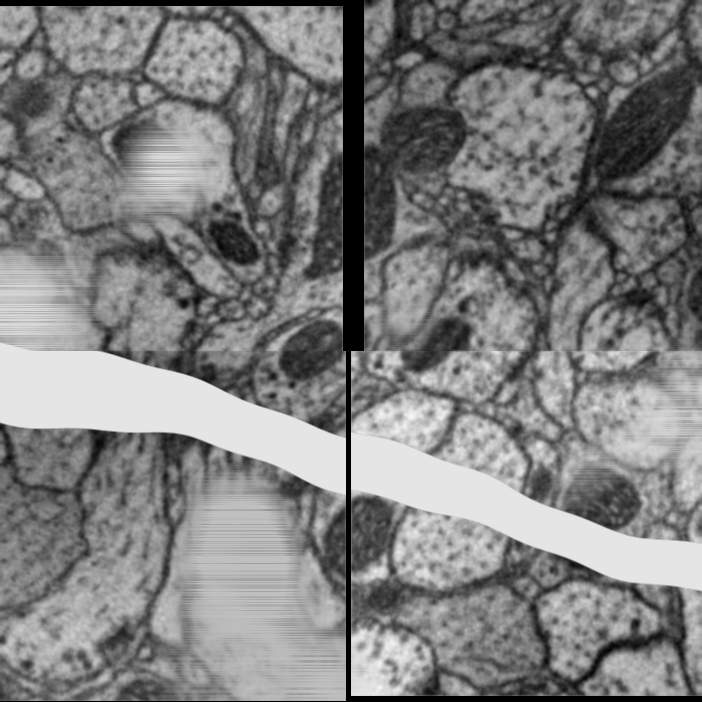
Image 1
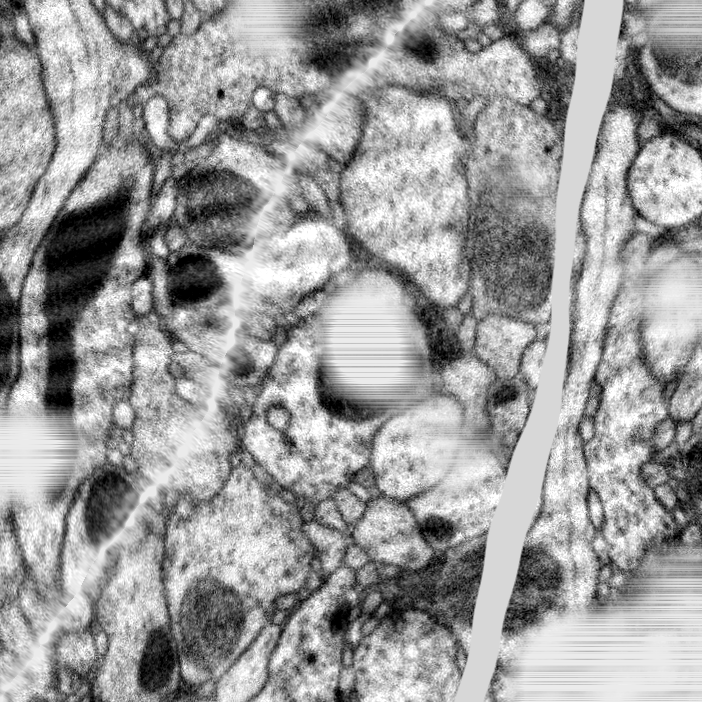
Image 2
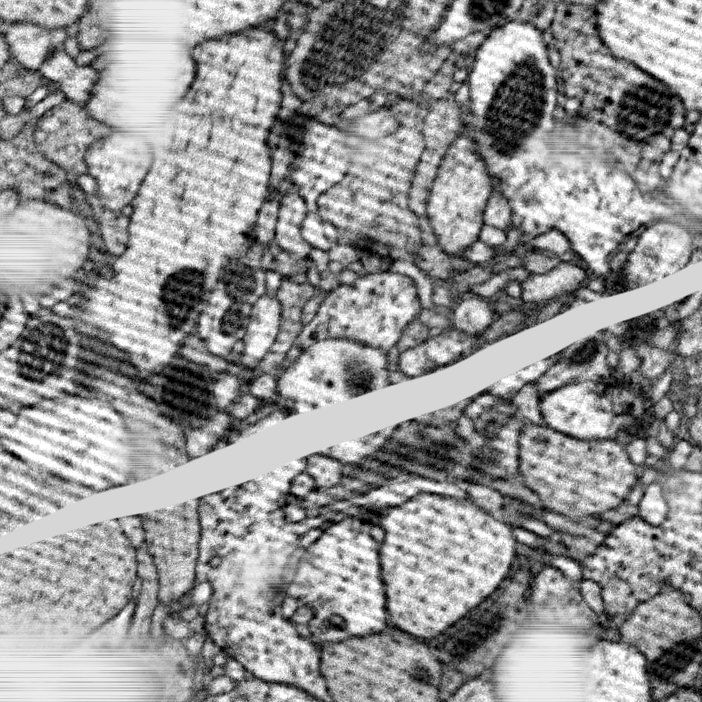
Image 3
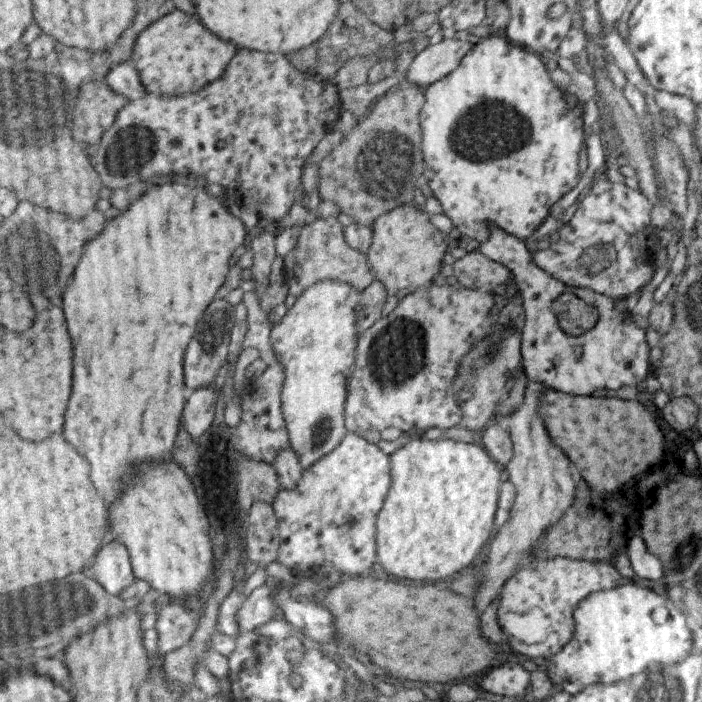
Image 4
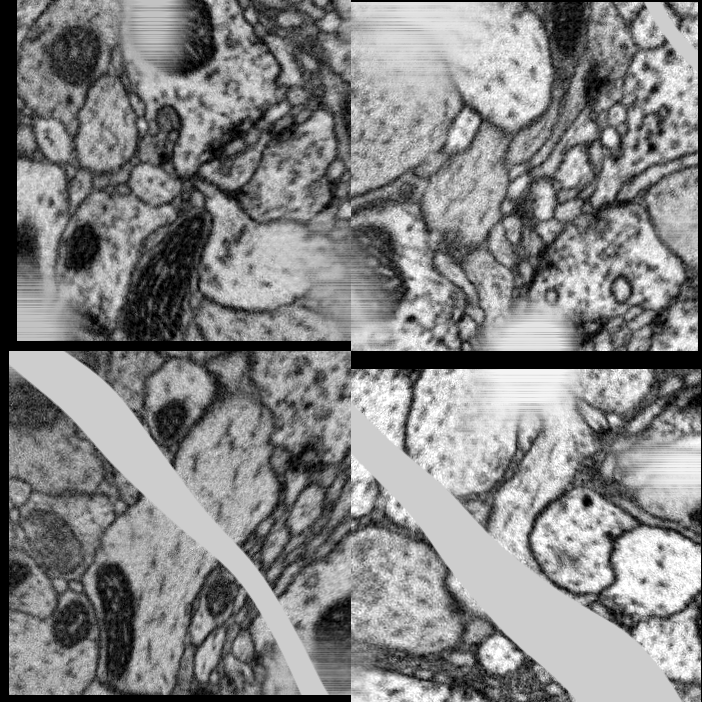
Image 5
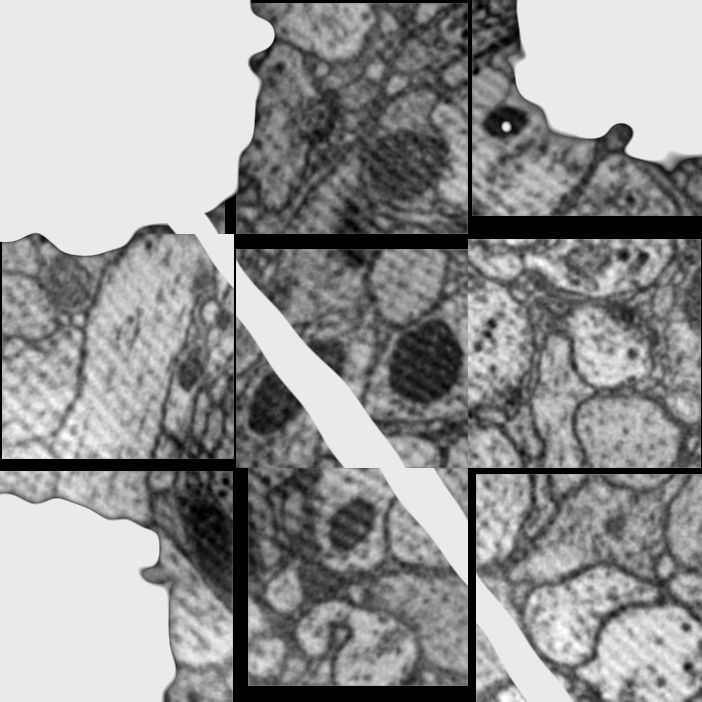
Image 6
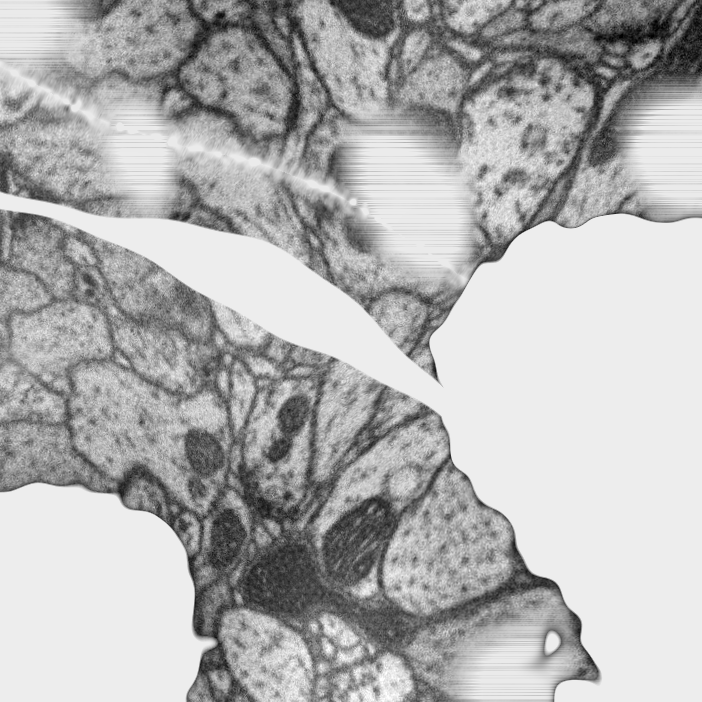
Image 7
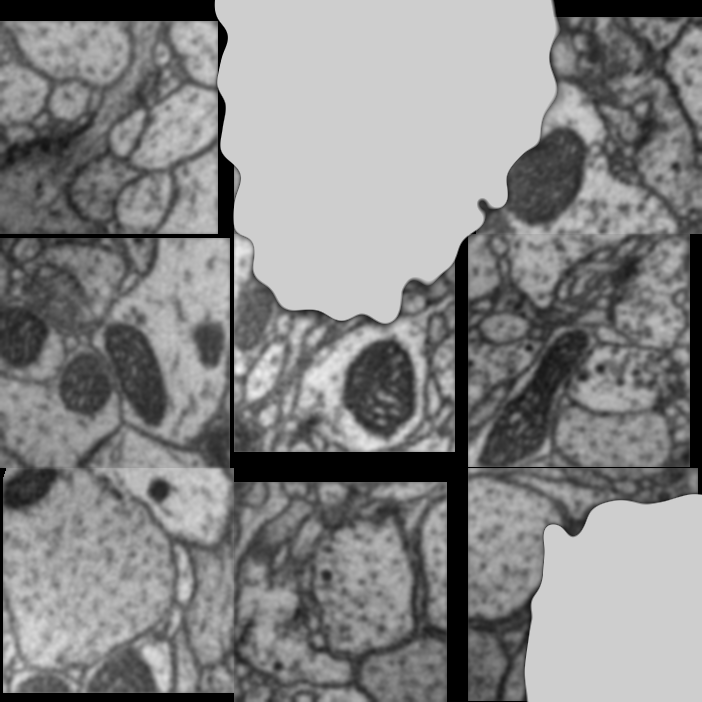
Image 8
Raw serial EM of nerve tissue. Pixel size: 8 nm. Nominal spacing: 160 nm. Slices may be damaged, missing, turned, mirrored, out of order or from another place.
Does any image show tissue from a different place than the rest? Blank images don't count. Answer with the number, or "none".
2

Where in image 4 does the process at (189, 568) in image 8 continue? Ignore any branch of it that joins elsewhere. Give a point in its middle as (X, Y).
(113, 569)

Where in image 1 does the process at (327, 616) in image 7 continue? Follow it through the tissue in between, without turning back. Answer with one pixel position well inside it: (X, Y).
(328, 609)

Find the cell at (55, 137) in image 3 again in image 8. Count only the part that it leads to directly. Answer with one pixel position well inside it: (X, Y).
(96, 188)

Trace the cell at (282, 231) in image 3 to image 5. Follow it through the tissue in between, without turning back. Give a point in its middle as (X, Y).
(307, 509)

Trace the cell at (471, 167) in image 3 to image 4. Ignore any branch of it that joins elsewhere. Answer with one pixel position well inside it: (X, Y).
(406, 253)

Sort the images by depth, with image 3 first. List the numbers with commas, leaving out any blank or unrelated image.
3, 8, 5, 4, 6, 1, 7

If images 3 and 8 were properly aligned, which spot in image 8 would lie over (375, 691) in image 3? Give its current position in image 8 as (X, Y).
(412, 695)

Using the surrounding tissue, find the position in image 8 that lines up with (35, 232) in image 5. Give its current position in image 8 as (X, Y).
(392, 370)

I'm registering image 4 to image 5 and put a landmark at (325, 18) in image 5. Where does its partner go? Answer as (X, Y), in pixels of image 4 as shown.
(626, 87)

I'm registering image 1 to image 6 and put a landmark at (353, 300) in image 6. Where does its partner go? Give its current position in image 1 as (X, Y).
(373, 275)

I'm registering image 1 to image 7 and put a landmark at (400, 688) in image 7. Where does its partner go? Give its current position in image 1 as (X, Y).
(421, 662)

